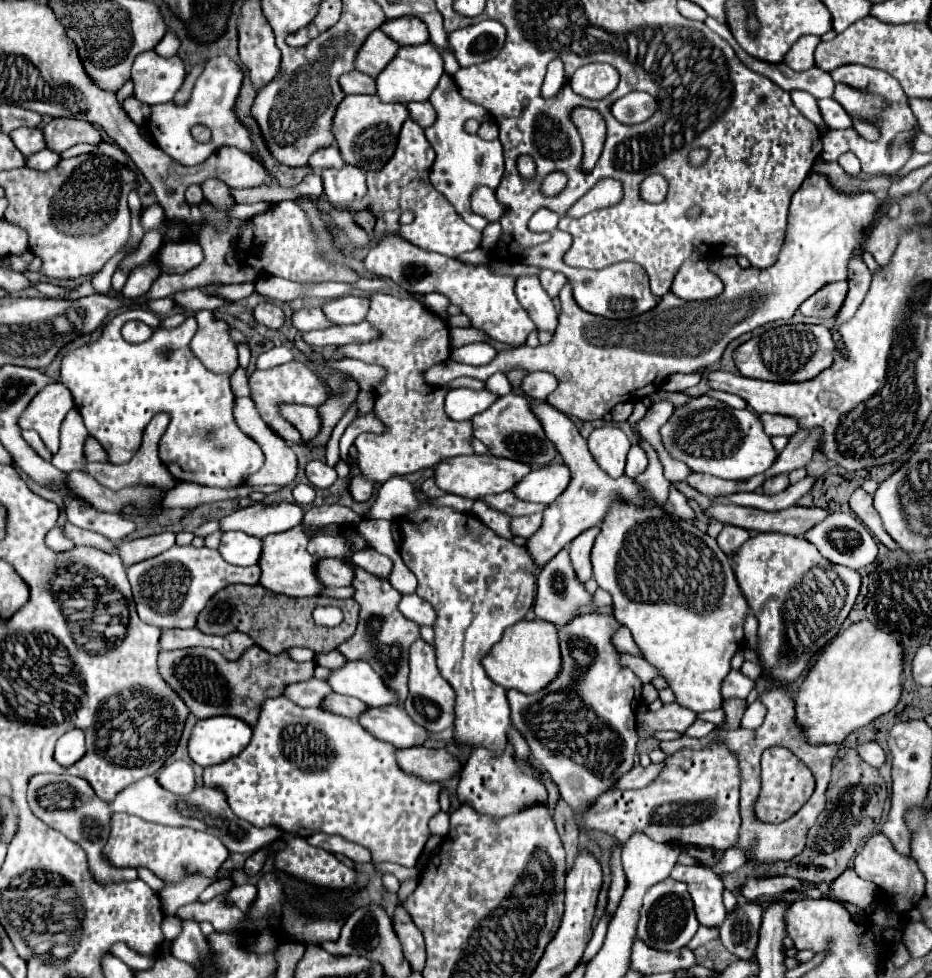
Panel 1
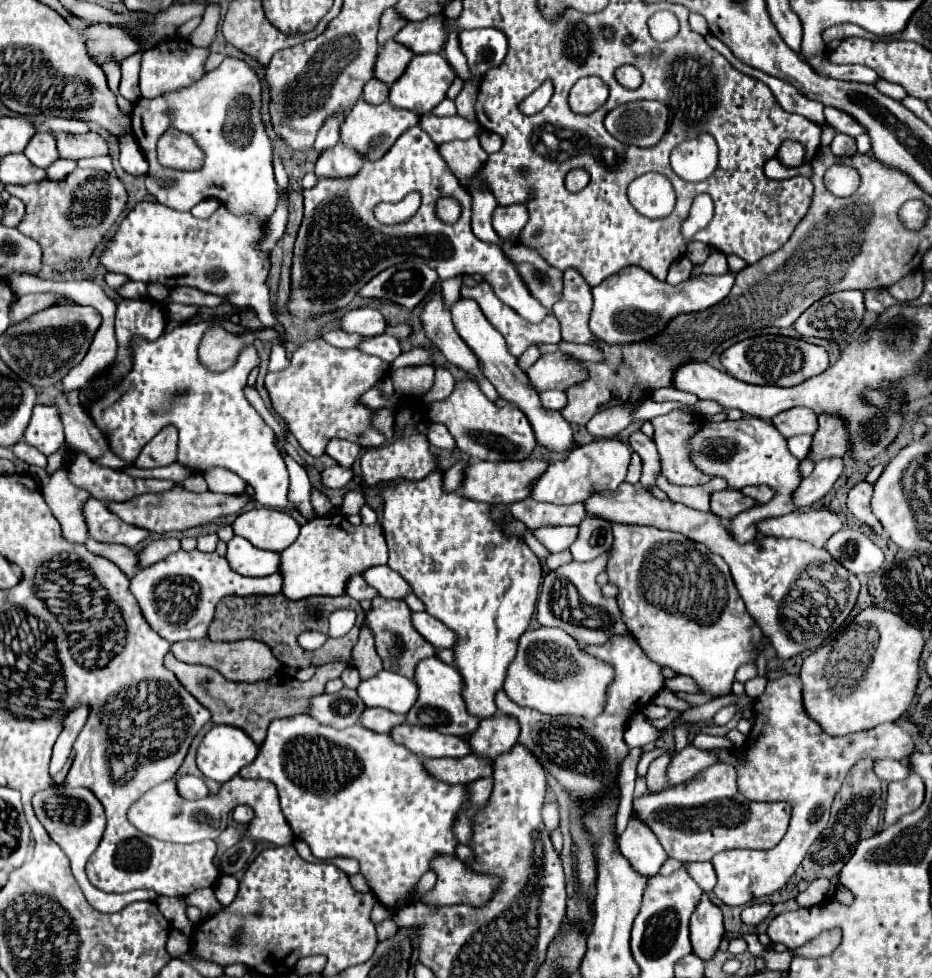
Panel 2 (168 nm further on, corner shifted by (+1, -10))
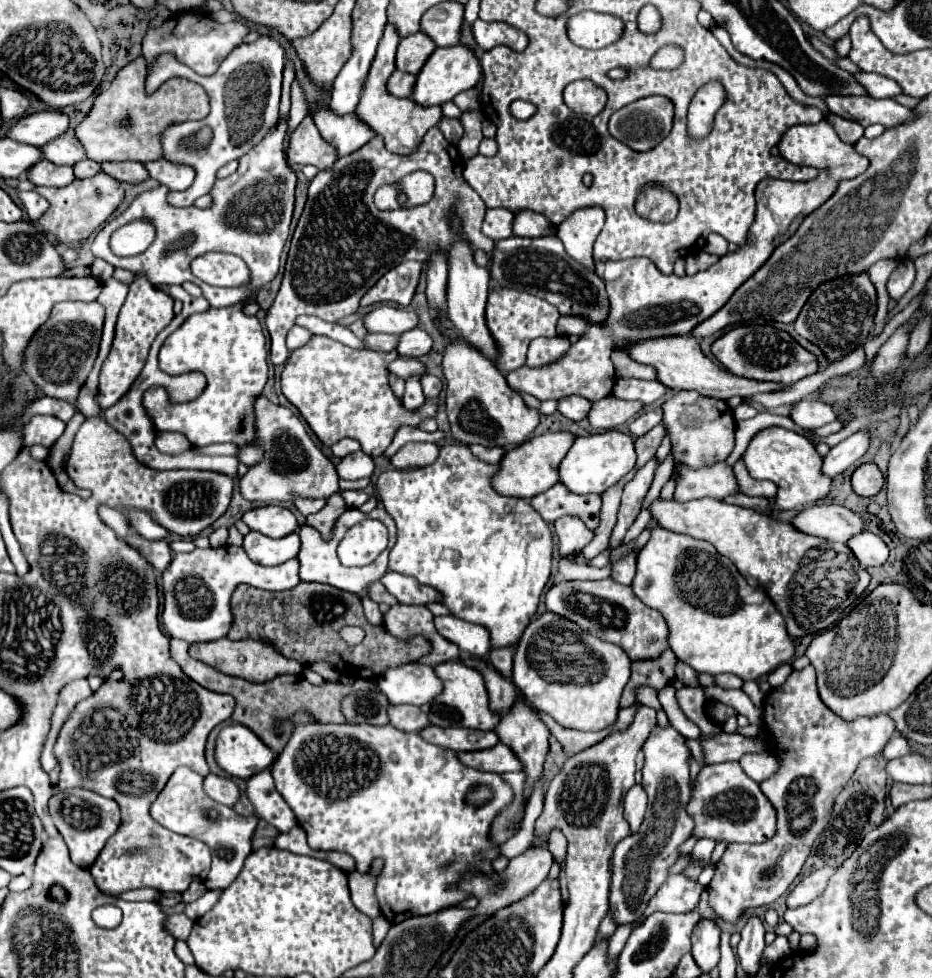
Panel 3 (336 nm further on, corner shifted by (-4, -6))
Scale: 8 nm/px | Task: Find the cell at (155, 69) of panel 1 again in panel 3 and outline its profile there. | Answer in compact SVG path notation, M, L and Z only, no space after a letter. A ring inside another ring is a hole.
M194 8L186 12L172 14L166 22L162 22L156 28L150 28L142 40L142 54L152 64L152 60L162 52L172 52L180 62L196 70L198 74L214 74L220 66L220 62L238 46L242 44L244 36L250 32L248 22L230 22L220 24L216 22L206 10Z

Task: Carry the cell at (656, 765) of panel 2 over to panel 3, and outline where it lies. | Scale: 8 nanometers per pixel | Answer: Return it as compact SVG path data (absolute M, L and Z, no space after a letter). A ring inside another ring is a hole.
M658 724L650 732L648 740L642 746L644 752L644 768L642 768L642 788L648 794L648 808L644 822L638 830L638 834L628 834L616 844L614 856L612 856L612 888L610 888L610 912L612 922L616 926L634 924L644 916L644 910L650 902L650 898L658 892L658 888L666 882L670 866L680 858L678 846L686 842L694 832L694 820L690 814L686 814L686 802L690 802L690 748L686 746L686 738L678 734L670 724L660 728Z

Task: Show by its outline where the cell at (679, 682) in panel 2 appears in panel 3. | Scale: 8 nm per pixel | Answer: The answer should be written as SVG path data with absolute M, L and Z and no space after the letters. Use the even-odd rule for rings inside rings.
M720 674L720 676L716 676L716 684L722 688L742 688L744 680L738 676L732 676L732 674Z

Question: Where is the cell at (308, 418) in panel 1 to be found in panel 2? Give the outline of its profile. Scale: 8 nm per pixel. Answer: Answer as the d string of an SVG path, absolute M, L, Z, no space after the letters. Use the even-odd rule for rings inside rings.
M333 438L333 442L327 444L327 450L325 452L331 458L335 458L339 462L339 466L353 466L355 458L359 456L359 446L353 444L353 442L347 442L347 440Z

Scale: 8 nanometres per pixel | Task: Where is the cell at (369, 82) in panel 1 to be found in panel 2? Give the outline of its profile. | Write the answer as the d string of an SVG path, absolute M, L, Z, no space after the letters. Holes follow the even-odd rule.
M371 78L363 86L363 100L369 104L383 104L387 100L387 94L389 94L389 86L379 82L377 78Z

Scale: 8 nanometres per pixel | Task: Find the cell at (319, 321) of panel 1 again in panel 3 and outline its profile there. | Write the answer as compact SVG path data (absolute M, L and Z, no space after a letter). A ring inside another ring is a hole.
M368 334L364 338L366 346L370 350L378 350L378 352L392 352L398 346L398 336L388 336L388 334Z

